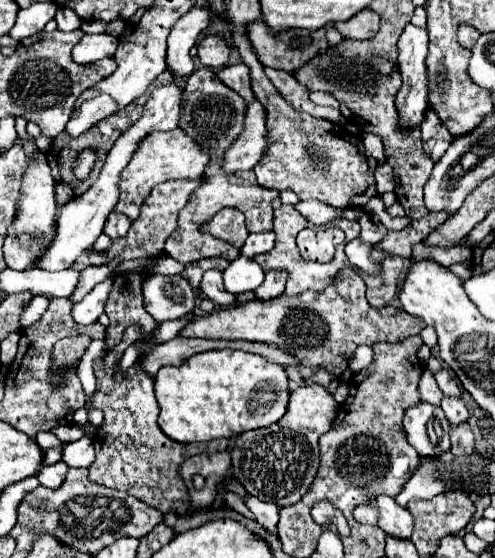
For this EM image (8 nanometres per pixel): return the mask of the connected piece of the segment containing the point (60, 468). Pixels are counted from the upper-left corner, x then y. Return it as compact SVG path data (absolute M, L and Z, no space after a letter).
M59 461L59 463L49 465L49 467L41 467L39 483L45 485L45 487L55 489L63 483L63 477L67 477L67 469L69 469L69 465L65 461Z

